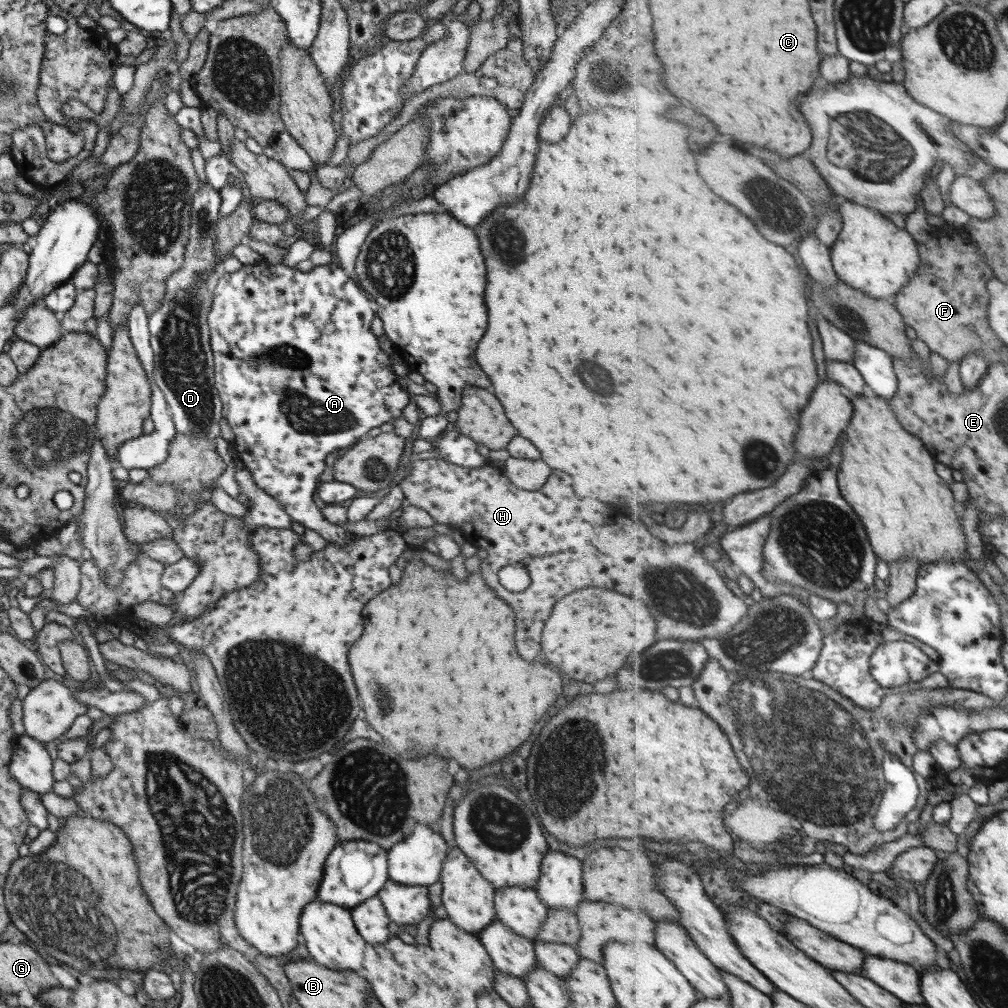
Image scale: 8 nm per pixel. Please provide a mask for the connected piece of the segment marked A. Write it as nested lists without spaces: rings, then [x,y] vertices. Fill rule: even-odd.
[[[266,261],[253,265],[241,265],[233,273],[222,272],[213,289],[213,298],[210,311],[207,315],[209,327],[209,345],[214,362],[214,387],[222,402],[221,414],[231,428],[234,436],[234,451],[236,456],[250,472],[253,482],[265,494],[274,498],[278,505],[304,528],[310,528],[319,533],[331,546],[349,546],[355,535],[347,532],[342,526],[331,524],[319,512],[313,503],[313,492],[319,485],[319,474],[325,470],[323,459],[329,452],[347,448],[354,445],[359,439],[364,438],[367,432],[375,426],[381,426],[383,422],[391,422],[401,415],[401,409],[411,401],[412,395],[397,383],[397,376],[391,367],[392,361],[387,353],[378,346],[377,337],[371,333],[369,324],[375,315],[375,307],[371,298],[347,276],[346,272],[334,263],[313,266],[308,271],[295,270],[283,263],[269,264]]]

